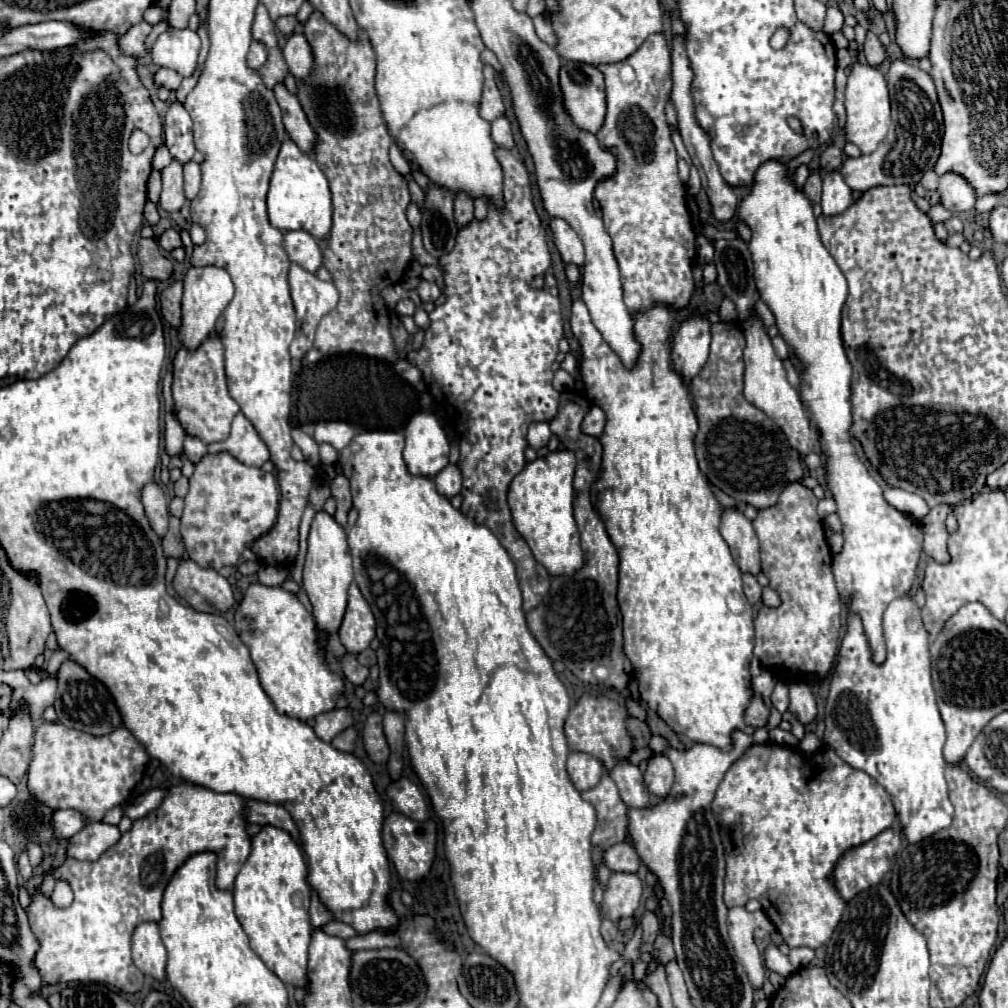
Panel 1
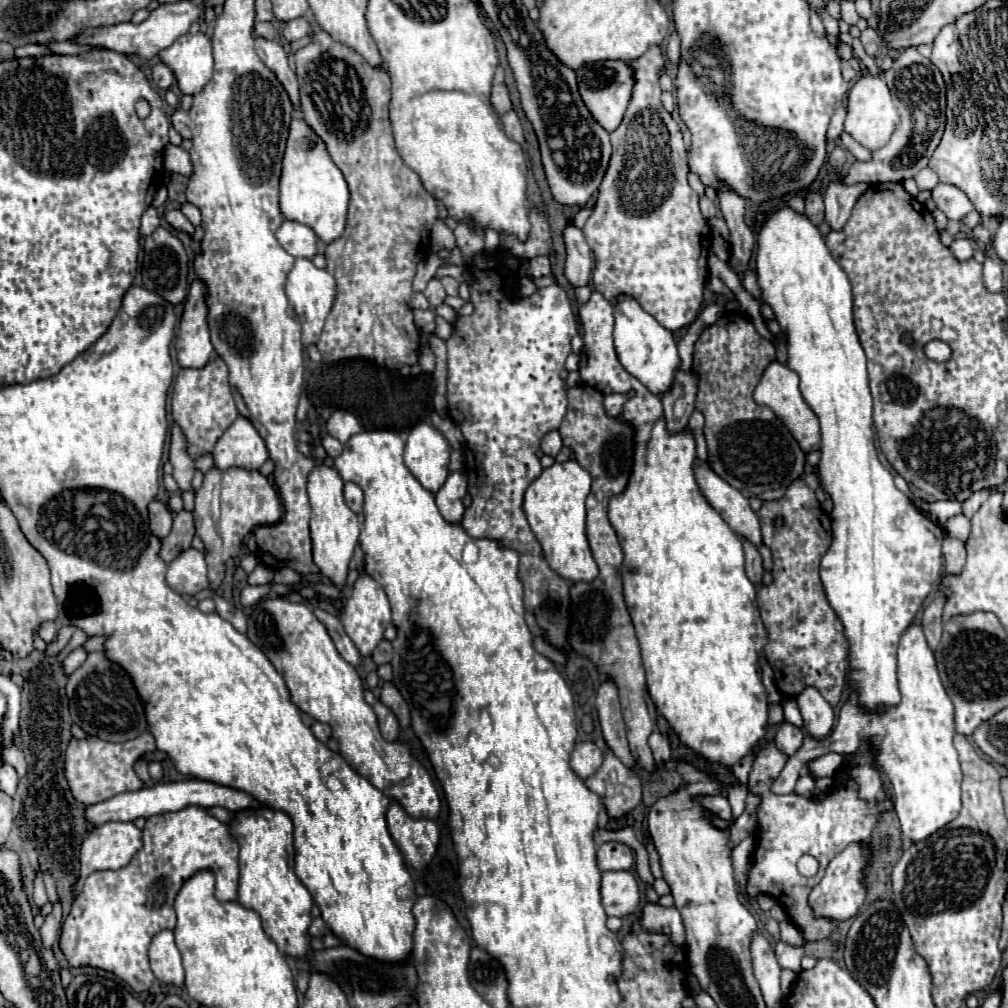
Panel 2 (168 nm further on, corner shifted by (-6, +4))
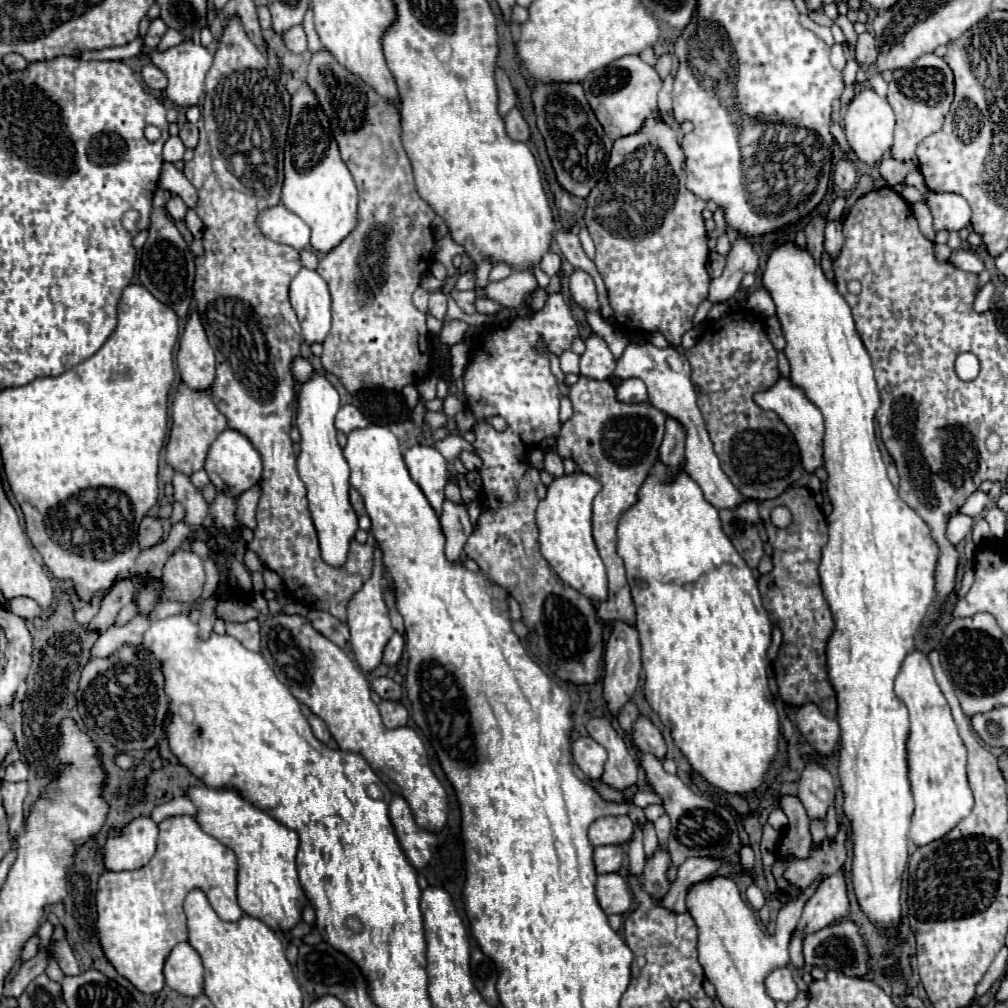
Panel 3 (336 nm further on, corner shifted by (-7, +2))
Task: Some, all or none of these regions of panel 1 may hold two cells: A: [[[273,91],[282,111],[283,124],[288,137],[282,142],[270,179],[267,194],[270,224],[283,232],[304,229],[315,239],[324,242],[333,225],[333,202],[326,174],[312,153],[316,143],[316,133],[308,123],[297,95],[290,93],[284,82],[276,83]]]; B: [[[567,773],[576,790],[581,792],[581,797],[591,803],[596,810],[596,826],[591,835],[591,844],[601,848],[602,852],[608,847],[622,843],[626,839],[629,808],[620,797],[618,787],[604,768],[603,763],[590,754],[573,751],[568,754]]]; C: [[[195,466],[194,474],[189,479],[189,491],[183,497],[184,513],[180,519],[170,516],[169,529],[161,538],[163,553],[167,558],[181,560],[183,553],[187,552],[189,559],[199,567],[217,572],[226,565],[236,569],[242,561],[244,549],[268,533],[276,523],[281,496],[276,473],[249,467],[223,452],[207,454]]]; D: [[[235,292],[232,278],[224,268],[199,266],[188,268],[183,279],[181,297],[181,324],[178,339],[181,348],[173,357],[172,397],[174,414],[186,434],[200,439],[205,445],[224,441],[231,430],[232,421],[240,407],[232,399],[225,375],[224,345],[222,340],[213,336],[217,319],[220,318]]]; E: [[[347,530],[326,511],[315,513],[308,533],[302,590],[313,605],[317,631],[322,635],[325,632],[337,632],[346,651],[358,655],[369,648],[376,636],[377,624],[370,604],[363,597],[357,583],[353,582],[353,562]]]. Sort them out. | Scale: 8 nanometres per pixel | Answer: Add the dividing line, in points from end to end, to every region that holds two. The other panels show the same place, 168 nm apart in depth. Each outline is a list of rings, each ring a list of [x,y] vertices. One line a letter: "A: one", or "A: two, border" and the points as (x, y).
A: two, border (287, 137), (302, 150), (311, 153)
B: two, border (605, 770), (593, 786), (580, 791)
C: two, border (181, 518), (179, 531), (185, 551)
D: two, border (212, 335), (193, 350), (182, 347)
E: two, border (352, 581), (348, 585), (345, 611), (337, 631)

